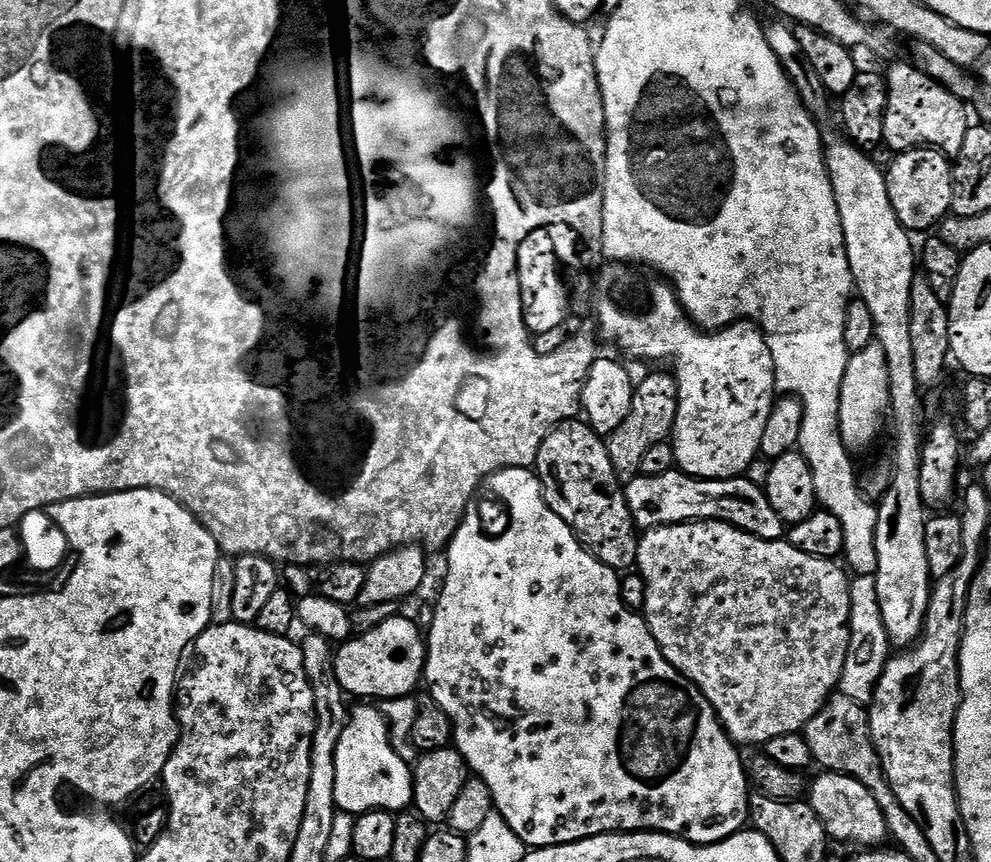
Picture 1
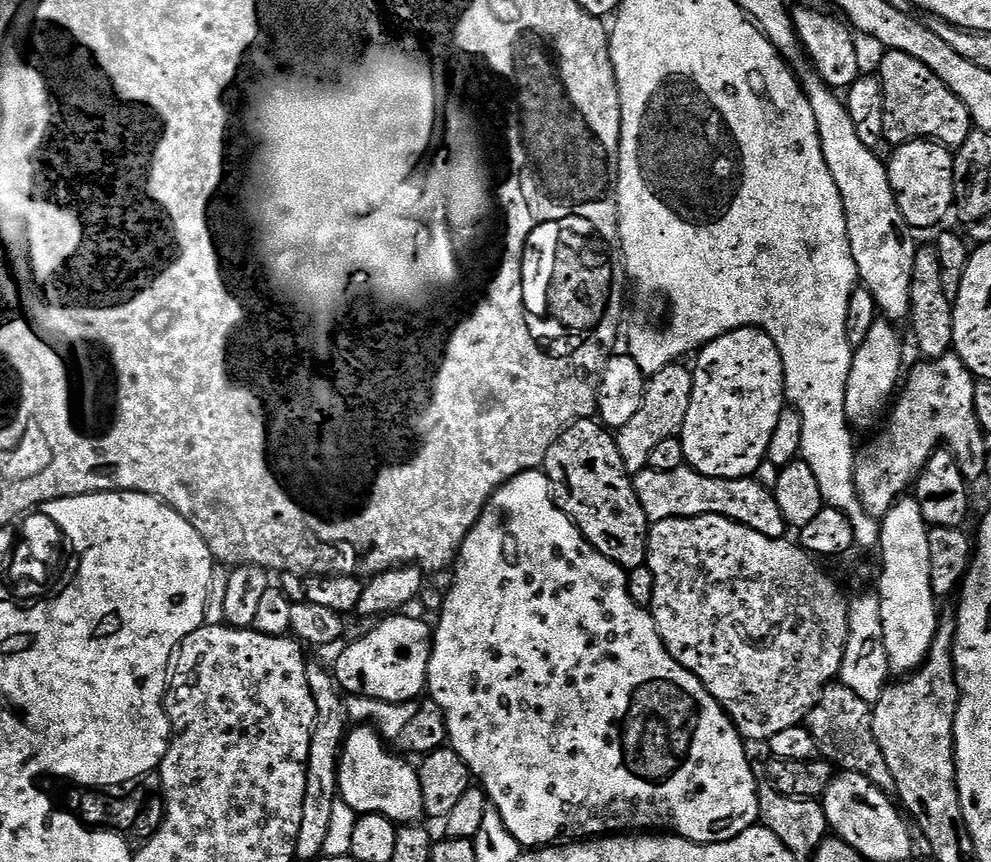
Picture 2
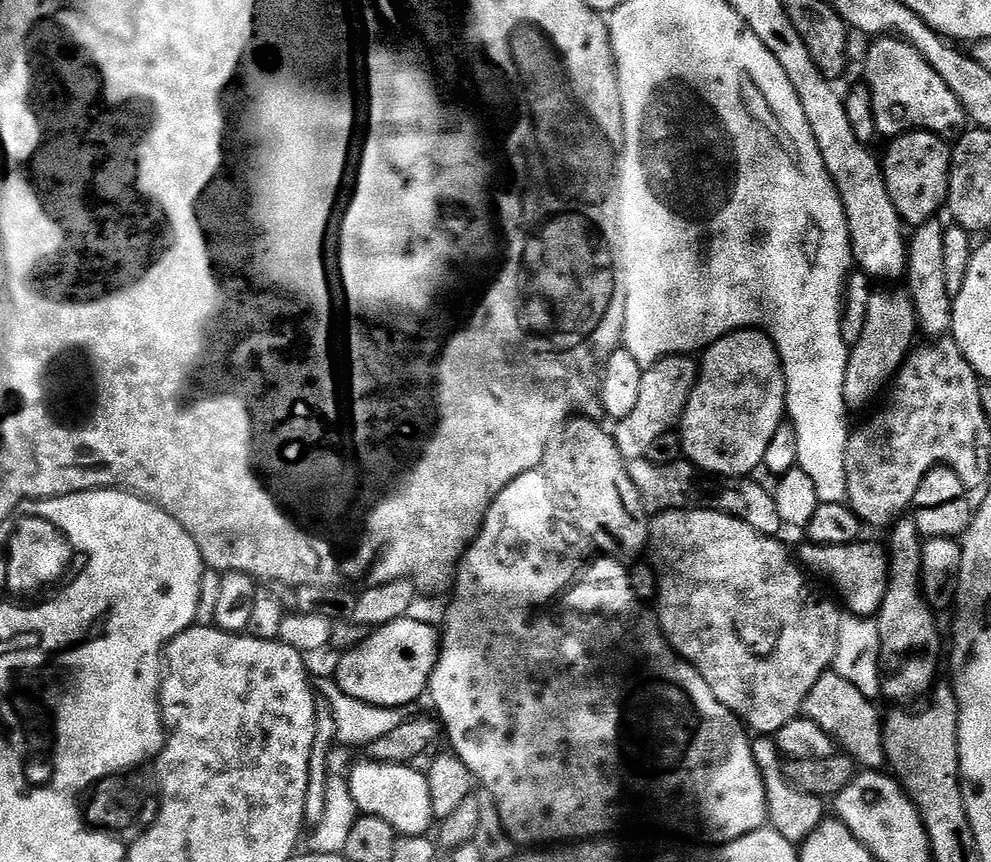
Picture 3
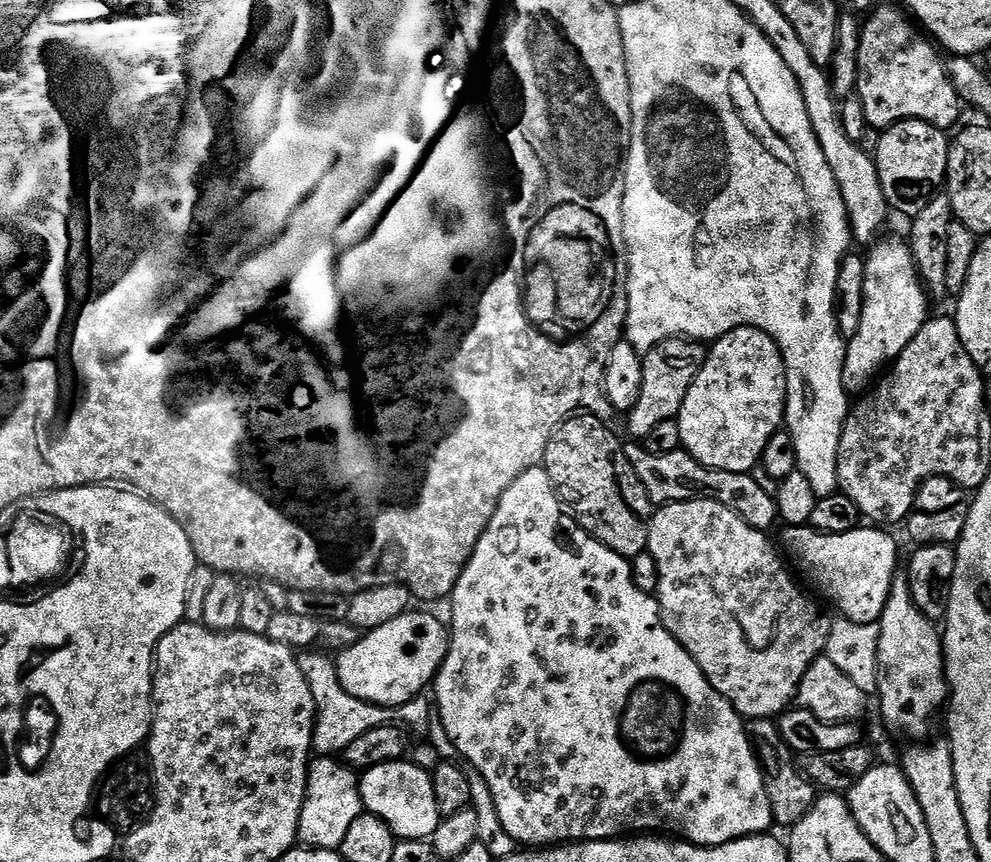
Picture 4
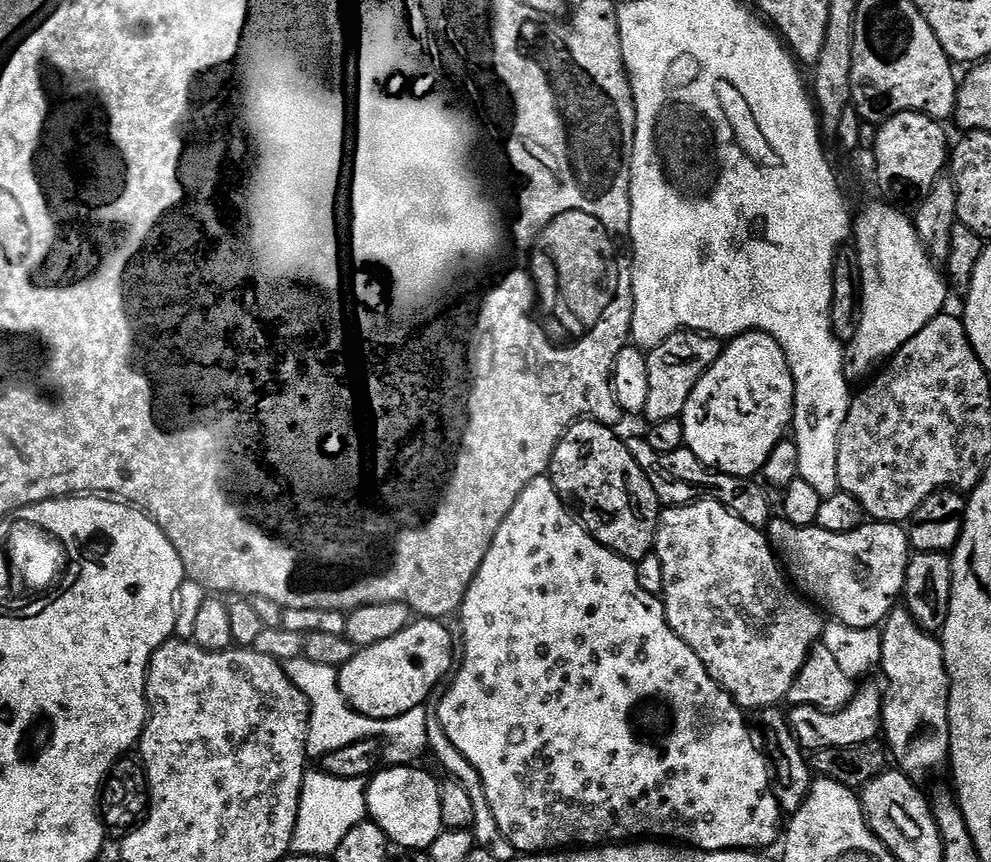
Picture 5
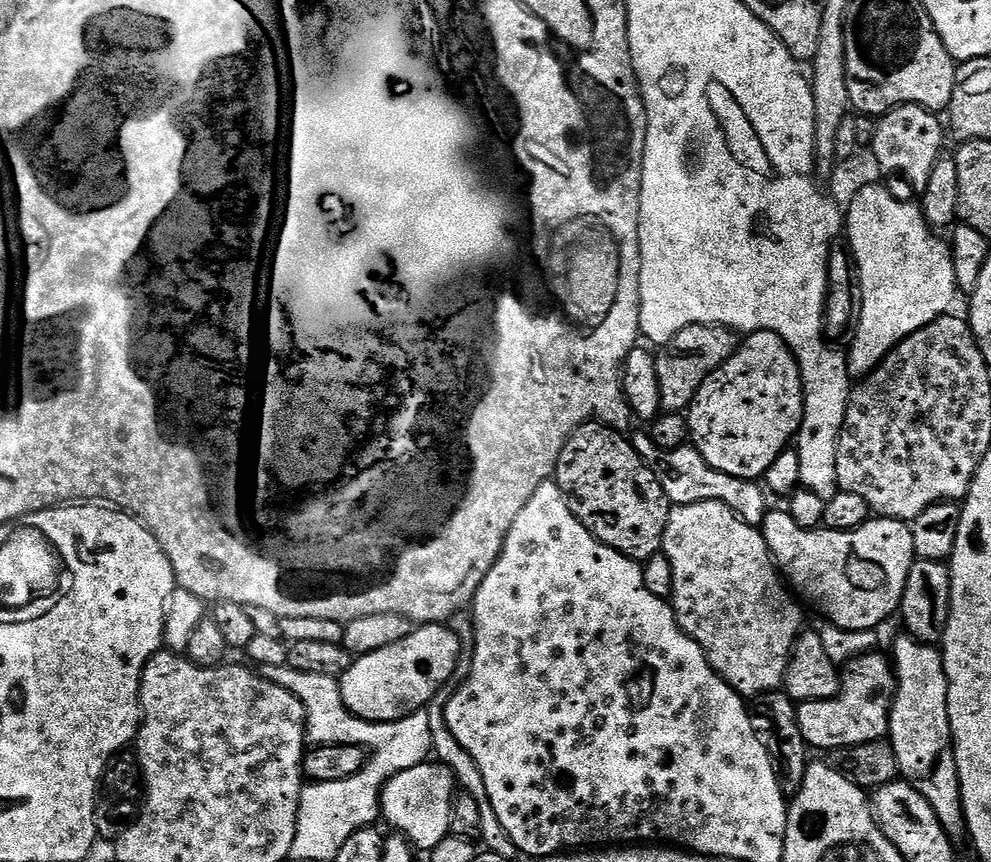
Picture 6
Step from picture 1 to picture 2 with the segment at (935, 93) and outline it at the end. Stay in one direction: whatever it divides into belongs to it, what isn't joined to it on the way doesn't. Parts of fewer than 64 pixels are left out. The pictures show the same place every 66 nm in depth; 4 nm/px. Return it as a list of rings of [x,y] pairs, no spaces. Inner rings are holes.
[[[901,52],[883,53],[878,75],[882,94],[884,95],[884,139],[893,146],[908,144],[912,140],[934,140],[949,150],[955,150],[966,142],[966,138],[974,131],[970,114],[957,96],[951,92],[918,58],[910,58],[910,54]]]

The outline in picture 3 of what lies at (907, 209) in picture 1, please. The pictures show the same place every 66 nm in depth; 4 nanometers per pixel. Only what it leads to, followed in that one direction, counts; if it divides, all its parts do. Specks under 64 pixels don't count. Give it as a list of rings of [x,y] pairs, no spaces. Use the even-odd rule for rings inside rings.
[[[906,132],[891,141],[888,153],[882,156],[884,181],[890,194],[890,202],[898,210],[901,221],[908,226],[919,226],[937,215],[936,211],[945,207],[948,199],[948,175],[952,173],[952,154],[947,144],[934,132]]]

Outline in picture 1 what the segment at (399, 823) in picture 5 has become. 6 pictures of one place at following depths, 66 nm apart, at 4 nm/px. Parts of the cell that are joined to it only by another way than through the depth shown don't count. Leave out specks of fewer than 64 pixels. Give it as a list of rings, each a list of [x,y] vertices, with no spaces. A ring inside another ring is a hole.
[[[379,707],[351,709],[346,730],[338,738],[334,798],[344,814],[373,810],[399,814],[412,804],[412,768],[393,750],[388,722]]]

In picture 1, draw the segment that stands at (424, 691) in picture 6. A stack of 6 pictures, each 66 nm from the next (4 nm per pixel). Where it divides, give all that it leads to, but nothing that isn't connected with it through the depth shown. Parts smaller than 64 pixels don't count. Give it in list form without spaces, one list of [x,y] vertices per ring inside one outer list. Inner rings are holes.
[[[397,614],[369,632],[339,645],[336,653],[338,682],[345,693],[352,696],[373,696],[376,702],[412,696],[416,683],[421,683],[426,659],[426,640],[412,620],[403,620]]]

